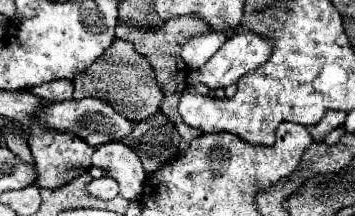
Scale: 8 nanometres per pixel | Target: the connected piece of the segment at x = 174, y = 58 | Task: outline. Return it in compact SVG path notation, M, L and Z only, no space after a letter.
M179 16L179 18L173 18L173 20L165 20L163 26L157 26L157 28L135 28L135 26L127 26L127 24L119 24L117 26L117 38L123 38L123 40L129 40L137 52L145 54L147 60L153 64L153 70L157 74L157 82L161 82L163 86L163 92L165 92L165 100L161 104L161 112L165 116L169 116L169 120L173 120L173 124L177 126L179 134L181 134L181 144L179 144L179 154L183 154L187 148L189 148L189 142L197 136L201 136L201 132L197 132L195 128L189 128L179 112L177 112L177 104L179 104L179 96L183 94L183 90L187 88L187 74L189 74L189 68L185 66L185 62L179 58L179 52L181 52L181 46L187 38L195 36L195 34L201 34L201 32L207 32L209 30L209 24L205 24L205 20L199 20L199 16Z

